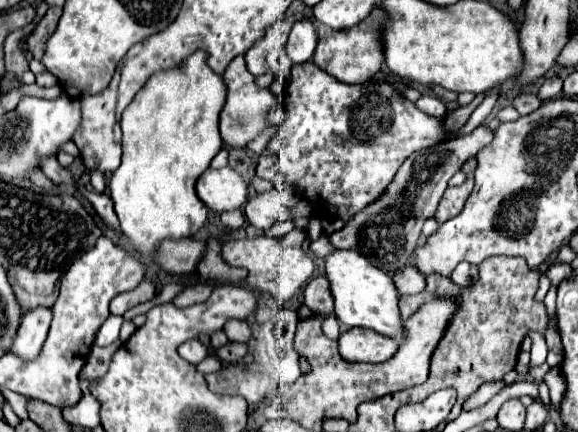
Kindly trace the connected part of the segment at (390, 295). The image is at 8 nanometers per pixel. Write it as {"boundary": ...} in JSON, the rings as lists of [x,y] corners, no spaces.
{"boundary":[[[334,250],[324,256],[324,270],[330,282],[332,298],[334,298],[334,314],[338,322],[354,328],[364,326],[376,330],[378,334],[392,336],[394,340],[402,340],[402,320],[398,308],[398,292],[394,288],[392,278],[378,270],[370,260],[362,258],[356,250]]]}

